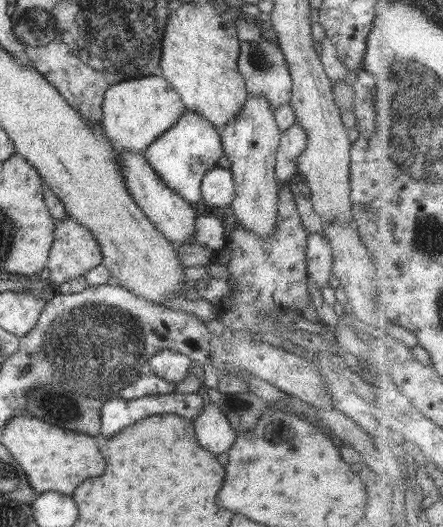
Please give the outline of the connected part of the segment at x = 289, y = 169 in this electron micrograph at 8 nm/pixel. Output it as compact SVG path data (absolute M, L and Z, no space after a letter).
M298 123L282 132L281 142L276 154L276 181L290 183L294 174L298 173L298 161L296 158L306 150L308 137L306 131Z

